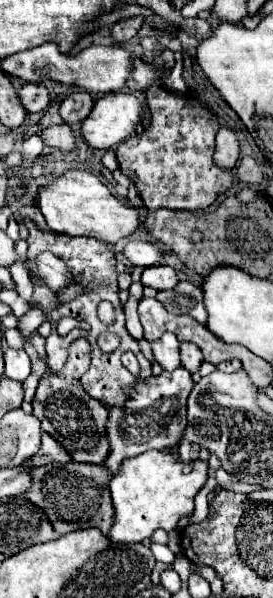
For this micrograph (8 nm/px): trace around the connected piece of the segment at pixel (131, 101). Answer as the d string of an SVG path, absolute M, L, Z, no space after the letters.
M133 92L103 94L83 120L81 134L93 148L111 148L131 136L141 122L141 98Z

